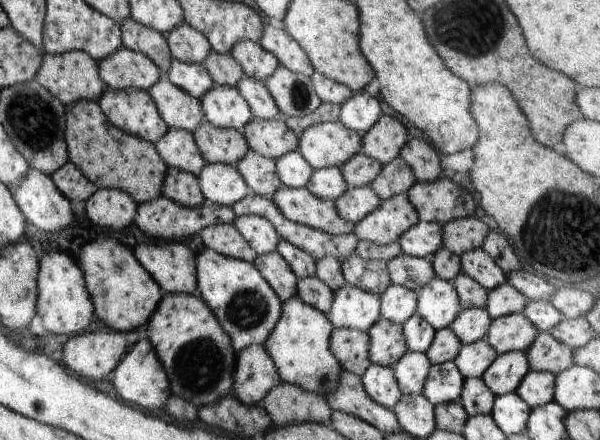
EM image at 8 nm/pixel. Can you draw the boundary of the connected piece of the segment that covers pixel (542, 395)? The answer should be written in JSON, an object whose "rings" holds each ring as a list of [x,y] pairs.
{"rings":[[[529,370],[516,394],[532,410],[554,401],[555,374]]]}

